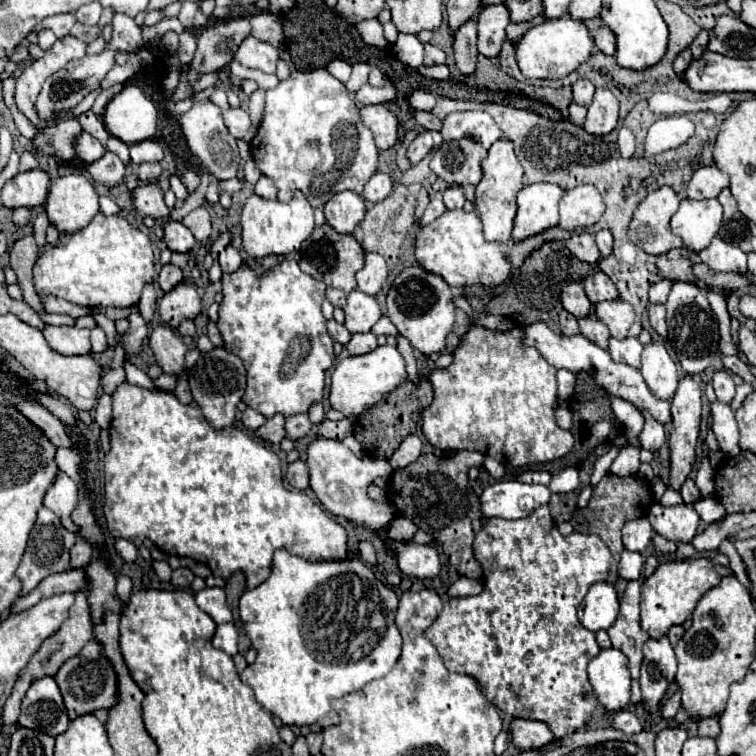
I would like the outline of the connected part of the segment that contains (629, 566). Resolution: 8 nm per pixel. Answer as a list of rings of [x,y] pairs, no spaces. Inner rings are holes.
[[[624,550],[618,564],[618,574],[624,580],[638,580],[642,574],[642,566],[644,566],[644,556],[640,552]]]

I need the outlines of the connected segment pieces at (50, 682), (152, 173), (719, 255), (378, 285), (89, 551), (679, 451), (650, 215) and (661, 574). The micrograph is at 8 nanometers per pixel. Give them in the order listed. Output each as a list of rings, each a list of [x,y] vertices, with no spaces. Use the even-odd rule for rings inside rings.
[[[52,676],[38,678],[30,684],[22,698],[20,726],[42,730],[50,736],[58,736],[68,728],[68,714],[62,702],[60,688]]]
[[[152,162],[152,164],[140,164],[140,168],[138,168],[138,178],[140,178],[144,184],[156,180],[160,174],[162,174],[162,168],[160,168],[158,162]]]
[[[714,238],[712,244],[704,248],[698,256],[716,272],[746,272],[746,254],[738,246],[726,244],[720,238]]]
[[[368,252],[366,258],[364,258],[364,268],[356,272],[358,290],[362,290],[370,296],[376,296],[382,290],[382,286],[386,282],[386,276],[388,276],[386,260],[380,254]]]
[[[78,538],[78,542],[74,544],[72,548],[72,568],[78,568],[78,566],[88,566],[88,562],[92,560],[92,554],[94,554],[94,548],[90,546],[90,542],[86,542],[84,538]]]
[[[690,376],[680,378],[678,388],[672,398],[672,432],[670,432],[670,452],[672,452],[672,470],[670,470],[670,488],[680,490],[684,480],[688,478],[692,464],[696,460],[696,444],[698,444],[698,430],[700,430],[700,416],[702,416],[702,390],[698,382]]]
[[[670,186],[650,192],[632,214],[630,240],[648,254],[666,254],[672,248],[682,248],[682,240],[670,230],[670,218],[678,204],[680,198]]]
[[[688,558],[682,562],[664,562],[658,566],[658,570],[644,580],[642,584],[642,628],[652,636],[652,638],[662,638],[666,632],[668,640],[672,646],[678,644],[678,640],[684,634],[682,626],[674,626],[674,624],[682,624],[688,616],[692,616],[698,600],[702,598],[702,594],[706,590],[710,590],[712,586],[716,586],[720,582],[722,576],[732,574],[726,566],[714,566],[708,558]]]

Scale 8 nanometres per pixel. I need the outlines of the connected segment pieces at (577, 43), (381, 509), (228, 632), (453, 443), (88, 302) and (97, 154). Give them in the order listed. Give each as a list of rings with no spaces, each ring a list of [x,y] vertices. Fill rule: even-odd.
[[[568,14],[562,18],[554,18],[554,20],[546,20],[538,26],[532,26],[518,42],[514,42],[514,50],[516,50],[516,62],[520,72],[534,80],[534,78],[564,78],[570,72],[574,72],[580,64],[584,64],[592,50],[594,50],[594,40],[590,40],[588,36],[588,28],[584,26],[584,22],[570,18]]]
[[[316,438],[308,444],[306,450],[308,470],[310,470],[310,488],[320,498],[320,502],[334,514],[348,520],[360,522],[362,526],[376,532],[378,528],[388,528],[396,516],[396,508],[390,502],[374,502],[368,498],[366,490],[378,476],[390,476],[392,468],[388,460],[380,458],[356,458],[342,442],[330,438]]]
[[[232,622],[218,624],[216,632],[212,636],[212,646],[226,652],[228,656],[234,656],[238,652],[238,632]]]
[[[472,326],[454,350],[452,364],[442,370],[432,370],[428,376],[434,388],[434,402],[422,410],[422,432],[434,448],[476,450],[510,466],[528,466],[562,458],[574,448],[574,436],[562,430],[554,418],[558,406],[556,372],[538,350],[520,344],[518,330],[498,334],[482,326]]]
[[[98,212],[92,222],[74,232],[62,234],[56,246],[44,246],[34,264],[34,288],[40,298],[56,296],[86,308],[130,308],[136,306],[142,288],[154,282],[154,252],[150,238],[122,216]]]
[[[84,132],[82,136],[78,136],[78,140],[76,140],[76,156],[78,156],[82,162],[90,164],[90,162],[102,158],[104,152],[106,152],[106,150],[102,148],[102,144],[100,144],[94,136],[90,136],[88,132]]]

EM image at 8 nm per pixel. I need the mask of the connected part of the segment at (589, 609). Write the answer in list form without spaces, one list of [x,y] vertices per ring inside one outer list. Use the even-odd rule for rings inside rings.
[[[610,582],[592,584],[582,602],[580,622],[592,632],[608,630],[618,618],[618,606],[618,594]]]

